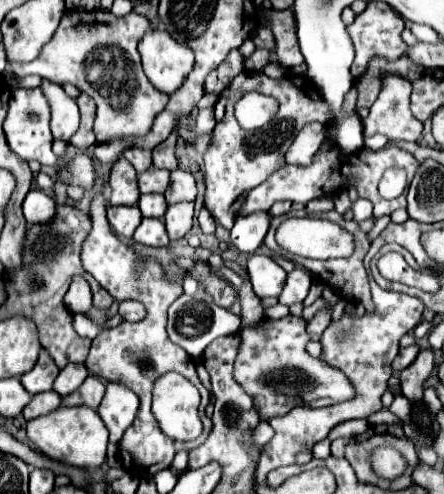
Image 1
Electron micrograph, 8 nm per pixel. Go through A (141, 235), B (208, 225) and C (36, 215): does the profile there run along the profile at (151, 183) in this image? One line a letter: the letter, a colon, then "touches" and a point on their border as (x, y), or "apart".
A: apart
B: apart
C: apart

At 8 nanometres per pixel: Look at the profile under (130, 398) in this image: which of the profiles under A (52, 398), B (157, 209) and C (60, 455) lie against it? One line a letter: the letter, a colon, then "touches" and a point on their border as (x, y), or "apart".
A: apart
B: apart
C: touches (104, 424)

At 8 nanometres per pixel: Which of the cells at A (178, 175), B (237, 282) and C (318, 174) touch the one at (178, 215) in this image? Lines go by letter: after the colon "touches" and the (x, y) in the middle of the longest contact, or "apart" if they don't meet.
A: touches (182, 201)
B: apart
C: apart

